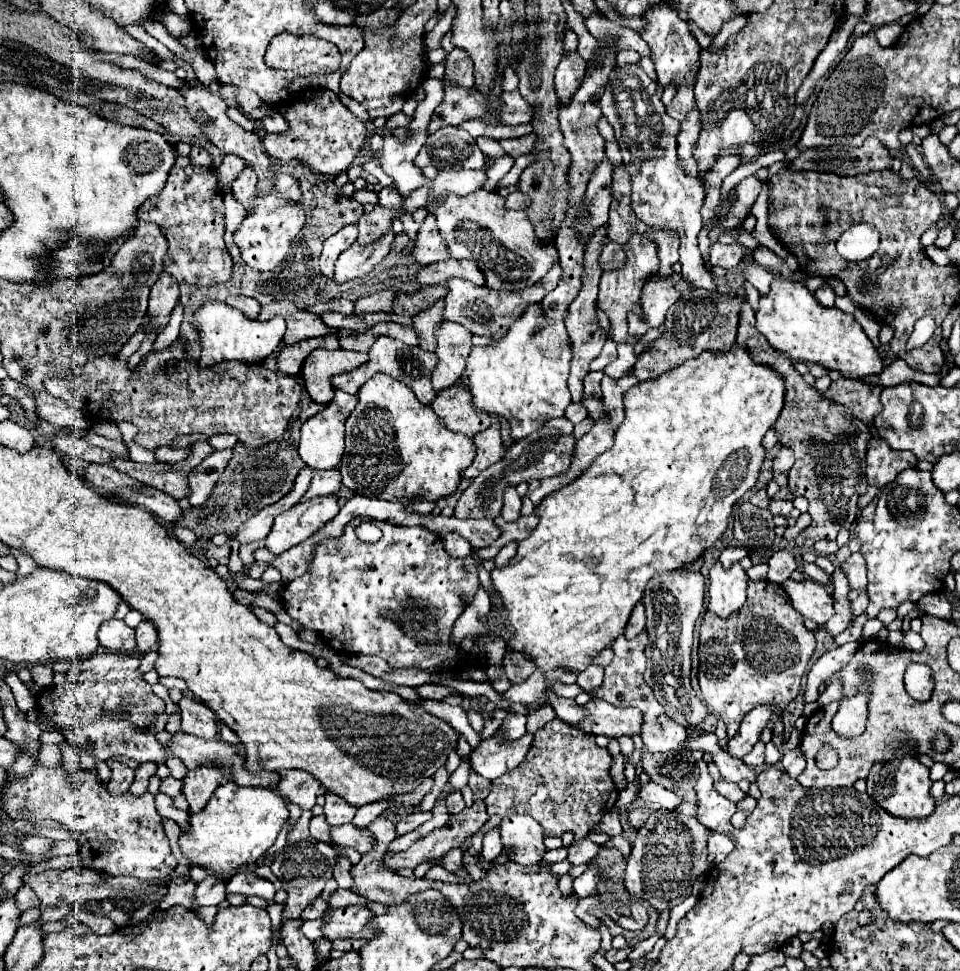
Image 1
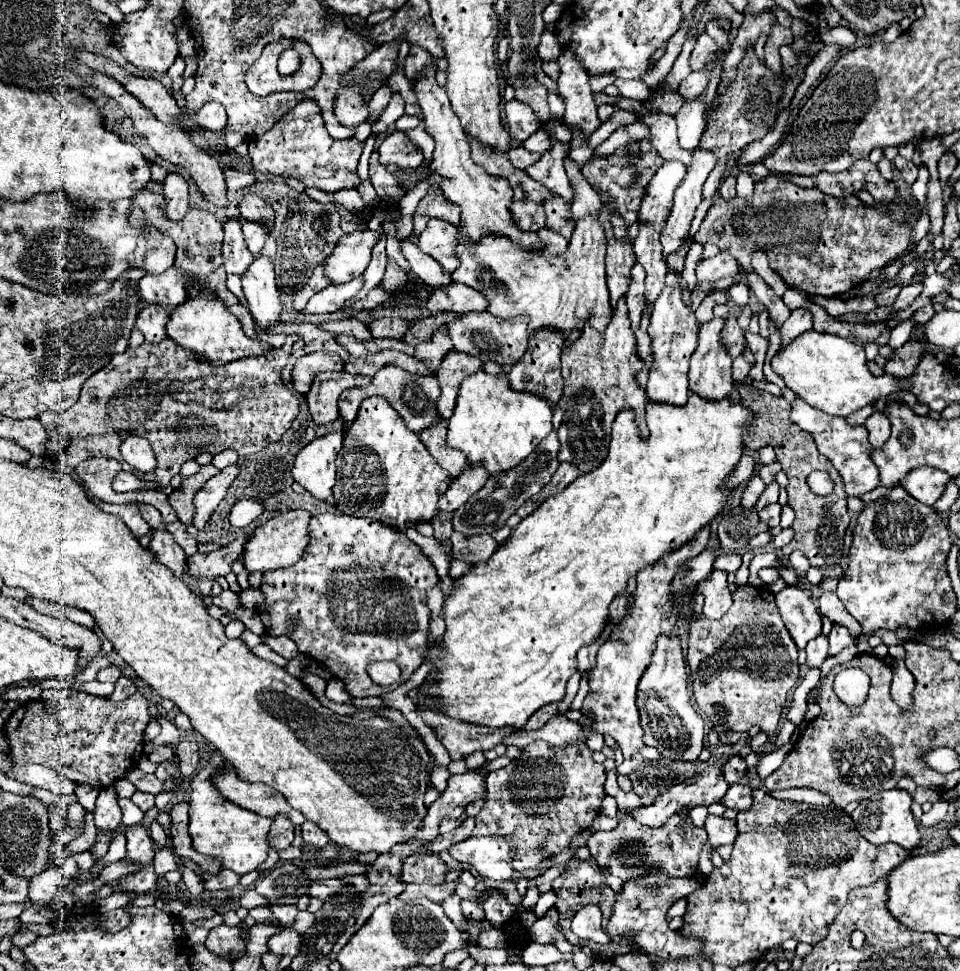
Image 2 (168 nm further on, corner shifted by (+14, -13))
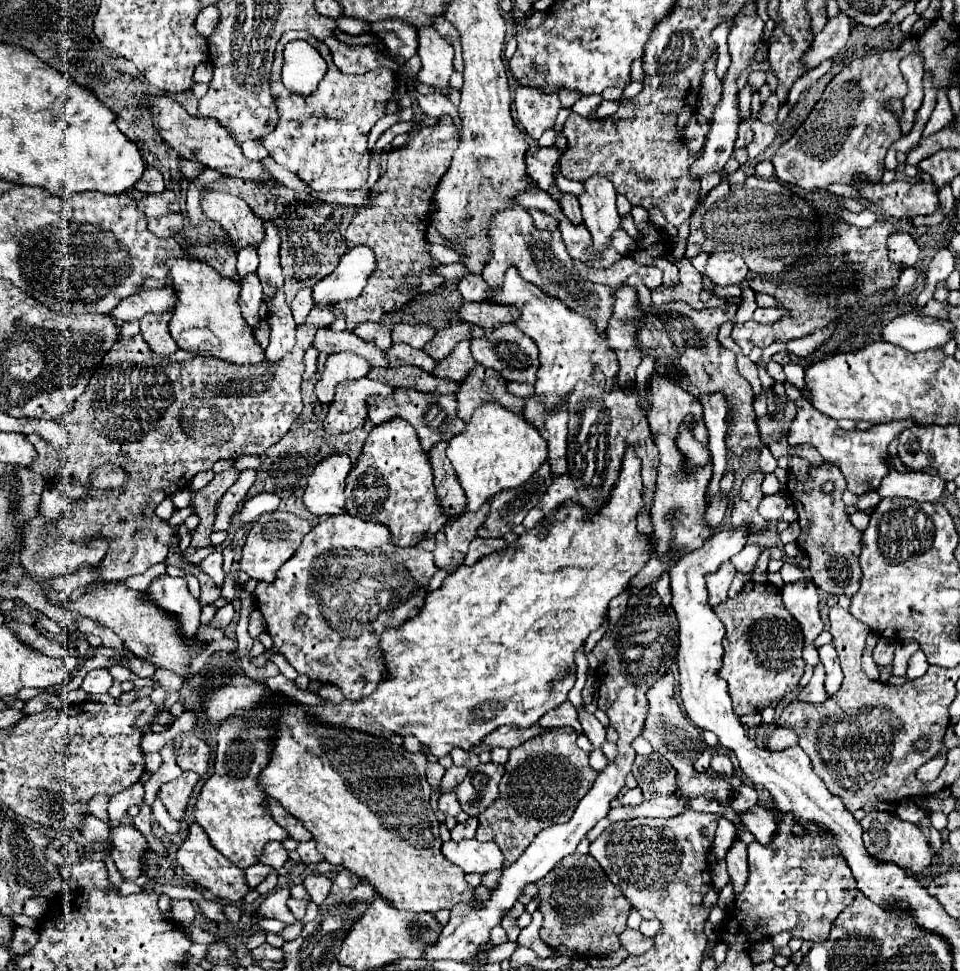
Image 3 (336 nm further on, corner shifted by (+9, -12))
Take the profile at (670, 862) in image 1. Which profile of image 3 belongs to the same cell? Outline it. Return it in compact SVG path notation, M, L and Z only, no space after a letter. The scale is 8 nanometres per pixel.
M627 928L621 936L621 944L625 946L625 950L629 954L645 954L649 948L653 948L653 938L645 938L639 930L631 930Z

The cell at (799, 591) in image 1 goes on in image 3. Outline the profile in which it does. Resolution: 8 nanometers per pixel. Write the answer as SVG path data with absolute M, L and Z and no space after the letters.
M801 578L797 582L783 586L783 602L785 608L795 616L795 620L801 624L805 634L805 648L803 648L803 660L809 666L819 664L817 650L813 646L815 638L823 630L823 622L819 618L819 592L811 578Z

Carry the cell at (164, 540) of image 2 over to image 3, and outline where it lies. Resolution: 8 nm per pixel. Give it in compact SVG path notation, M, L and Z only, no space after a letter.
M161 576L155 578L149 586L149 598L161 606L161 610L169 610L169 614L177 614L181 620L181 634L191 634L189 638L195 636L199 628L199 616L201 616L201 606L195 596L187 590L187 582L183 578L171 578L171 576Z

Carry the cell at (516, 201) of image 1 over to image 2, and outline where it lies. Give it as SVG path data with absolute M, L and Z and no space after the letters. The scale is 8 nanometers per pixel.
M512 203L510 213L516 225L522 227L522 231L538 231L544 227L544 209L538 203Z

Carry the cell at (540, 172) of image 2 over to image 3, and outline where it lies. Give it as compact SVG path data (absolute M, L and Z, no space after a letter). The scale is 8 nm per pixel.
M563 194L561 198L561 204L563 204L563 212L565 216L573 222L573 226L577 224L583 224L583 216L581 216L581 208L579 208L579 202L573 194Z

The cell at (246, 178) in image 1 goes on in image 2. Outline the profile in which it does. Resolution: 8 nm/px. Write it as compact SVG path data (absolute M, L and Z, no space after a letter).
M228 219L224 223L222 257L224 257L226 273L242 275L246 271L246 267L252 263L254 255L246 247L244 233L242 233L242 221L240 219Z

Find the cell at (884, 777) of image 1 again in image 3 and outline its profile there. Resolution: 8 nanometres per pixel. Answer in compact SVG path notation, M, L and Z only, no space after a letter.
M871 812L861 820L863 828L863 842L869 852L869 856L877 858L879 862L891 862L897 864L903 870L909 870L913 874L921 874L931 866L931 848L925 838L925 834L919 830L919 826L911 822L899 820L895 814L889 812Z

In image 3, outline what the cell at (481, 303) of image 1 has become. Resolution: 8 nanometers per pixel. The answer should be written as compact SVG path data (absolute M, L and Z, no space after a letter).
M505 324L499 326L491 332L485 334L485 338L481 340L471 340L471 354L477 360L477 364L487 366L491 370L497 370L505 380L511 382L525 382L525 384L535 384L537 380L537 370L539 370L539 350L537 344L525 336L517 326L513 324Z

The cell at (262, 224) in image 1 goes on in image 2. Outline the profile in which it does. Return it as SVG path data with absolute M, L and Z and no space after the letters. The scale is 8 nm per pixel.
M258 255L248 265L248 271L244 271L242 289L246 295L246 301L250 305L250 313L254 319L258 319L262 329L268 329L270 325L280 321L280 291L274 277L274 263L272 259Z

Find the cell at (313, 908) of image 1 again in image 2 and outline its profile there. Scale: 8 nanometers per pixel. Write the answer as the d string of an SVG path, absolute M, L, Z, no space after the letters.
M272 905L270 909L272 909L272 915L280 921L280 925L282 925L282 927L290 929L290 927L294 925L296 915L298 915L296 905Z

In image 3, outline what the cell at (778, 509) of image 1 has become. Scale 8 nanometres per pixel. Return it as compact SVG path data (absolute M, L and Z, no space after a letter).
M781 488L777 494L771 494L771 496L763 496L761 504L759 504L759 514L765 518L765 520L781 520L785 508L787 508L787 490Z

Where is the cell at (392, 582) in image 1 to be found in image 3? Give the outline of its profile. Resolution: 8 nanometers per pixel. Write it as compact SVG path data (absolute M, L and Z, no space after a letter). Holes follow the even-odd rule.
M341 514L323 518L301 542L297 554L281 566L273 582L259 582L253 596L257 610L267 622L267 634L273 640L273 652L281 652L285 660L311 682L335 684L347 700L361 700L373 694L383 676L383 656L379 650L379 638L385 628L397 628L407 618L419 612L419 604L425 602L427 584L437 572L433 554L413 546L399 548L391 544L389 530L381 524L361 522L361 518ZM299 614L307 616L303 626L295 626Z

